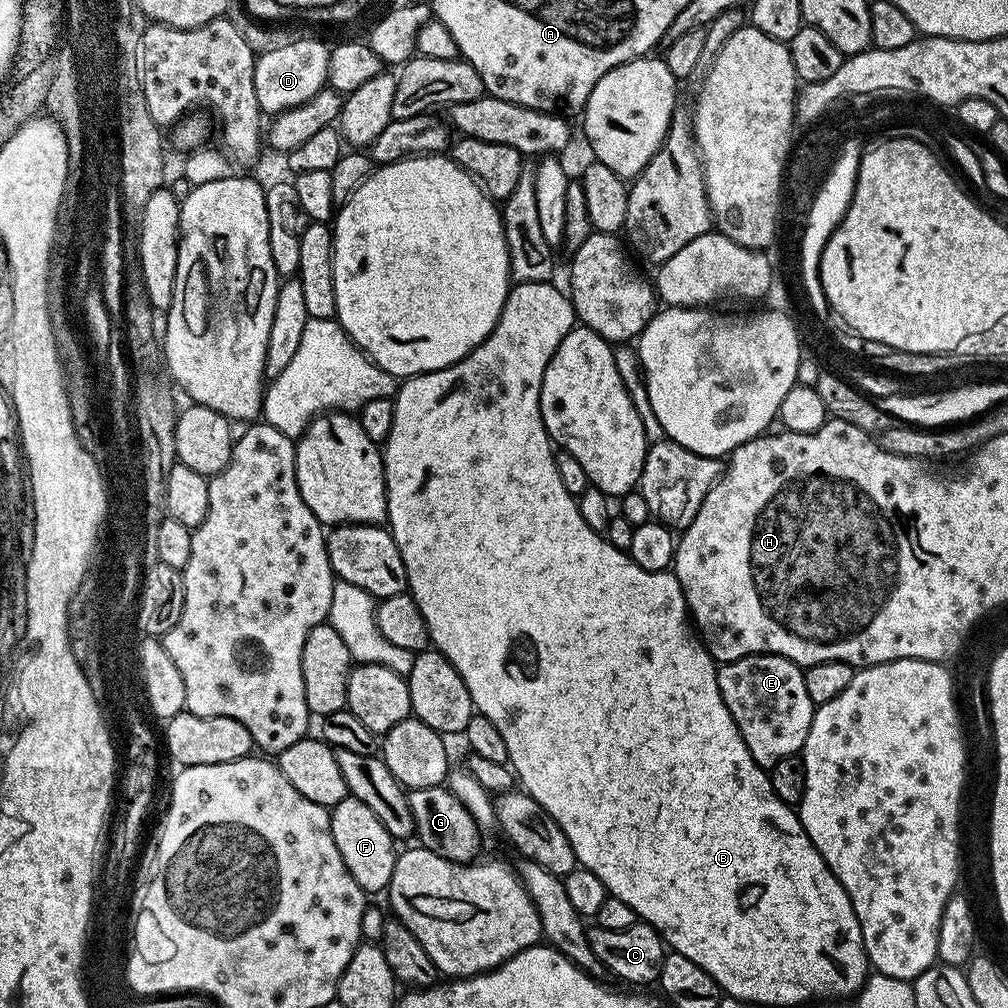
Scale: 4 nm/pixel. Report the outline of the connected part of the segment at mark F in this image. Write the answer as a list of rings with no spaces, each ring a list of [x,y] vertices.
[[[347,796],[342,802],[338,802],[330,809],[332,814],[332,833],[334,834],[334,846],[338,846],[338,854],[342,854],[342,862],[346,862],[346,870],[358,882],[358,886],[365,893],[383,893],[388,883],[392,881],[396,857],[398,855],[397,845],[394,838],[378,822],[374,810],[366,806],[366,802],[358,802],[358,798]]]

